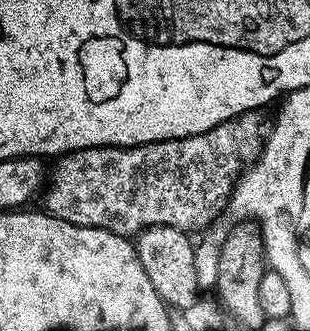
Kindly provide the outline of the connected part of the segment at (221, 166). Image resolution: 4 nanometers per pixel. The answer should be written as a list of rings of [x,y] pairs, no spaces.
[[[273,103],[257,104],[240,114],[232,114],[227,120],[222,120],[218,124],[213,124],[211,128],[205,128],[196,136],[181,136],[180,138],[168,138],[167,140],[137,140],[135,144],[90,144],[87,148],[77,148],[71,152],[60,152],[57,156],[49,157],[50,169],[46,172],[46,177],[38,184],[38,189],[30,198],[29,211],[43,216],[59,216],[72,222],[81,224],[95,224],[104,226],[108,230],[116,230],[116,234],[124,234],[131,238],[144,238],[147,233],[153,232],[156,228],[175,228],[177,232],[195,234],[194,232],[206,228],[214,223],[230,206],[234,198],[234,188],[240,188],[253,181],[262,169],[262,164],[270,155],[276,131],[280,126],[280,116],[274,109]]]

